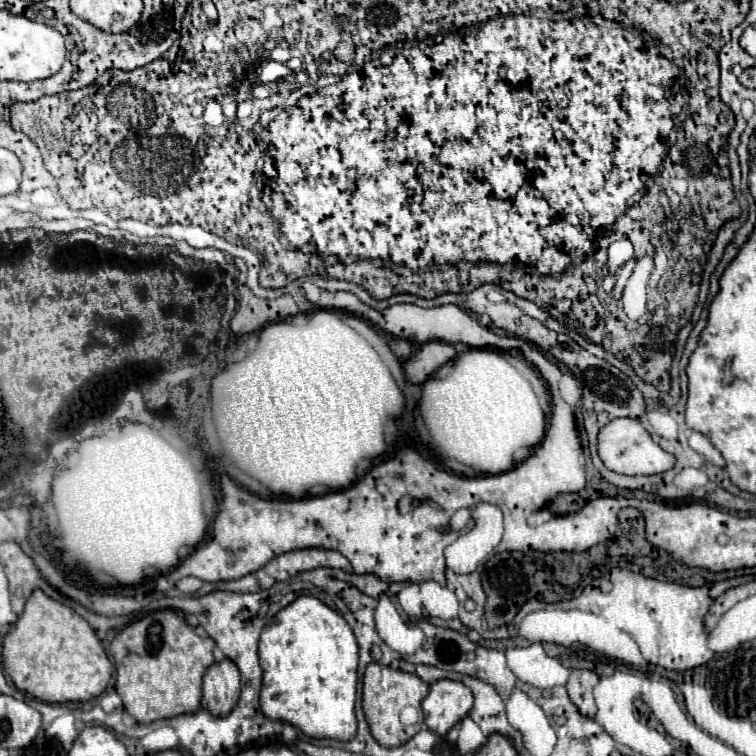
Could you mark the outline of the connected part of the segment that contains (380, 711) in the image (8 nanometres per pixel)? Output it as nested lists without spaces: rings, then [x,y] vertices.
[[[376,662],[368,664],[368,668],[364,672],[364,686],[362,686],[362,710],[366,714],[374,740],[386,748],[396,748],[396,746],[406,744],[420,730],[420,724],[416,722],[416,724],[408,726],[408,730],[406,730],[406,726],[400,722],[400,710],[404,706],[414,706],[420,710],[420,702],[426,696],[428,696],[428,684],[424,684],[416,674],[390,670]]]

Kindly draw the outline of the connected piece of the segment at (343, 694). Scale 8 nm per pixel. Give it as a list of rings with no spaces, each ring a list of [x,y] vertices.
[[[300,596],[284,610],[280,610],[262,630],[258,644],[260,668],[262,668],[262,692],[260,708],[270,720],[288,722],[300,728],[310,738],[332,738],[348,742],[356,736],[356,668],[358,668],[358,644],[348,622],[332,608],[322,604],[314,596]]]

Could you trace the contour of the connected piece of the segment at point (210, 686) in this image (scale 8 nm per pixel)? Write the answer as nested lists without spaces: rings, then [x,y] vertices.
[[[234,662],[212,664],[204,674],[204,708],[214,716],[228,716],[240,696],[240,672]]]

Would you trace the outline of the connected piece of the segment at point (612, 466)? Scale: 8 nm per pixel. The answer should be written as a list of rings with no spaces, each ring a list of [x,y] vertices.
[[[616,418],[598,432],[598,456],[608,470],[630,476],[660,474],[674,466],[674,456],[664,452],[656,442],[652,442],[650,434],[642,428],[642,424],[632,418]]]

